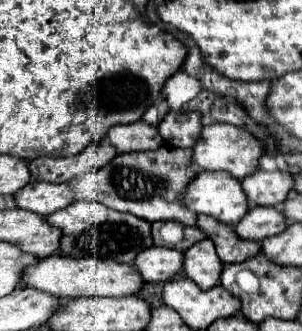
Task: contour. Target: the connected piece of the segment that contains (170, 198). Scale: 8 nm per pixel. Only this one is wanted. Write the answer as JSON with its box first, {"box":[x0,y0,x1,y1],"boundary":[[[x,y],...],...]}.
{"box":[71,145,197,225],"boundary":[[[167,145],[155,151],[119,153],[105,167],[85,173],[71,181],[77,199],[99,201],[115,211],[133,213],[145,221],[179,221],[185,225],[197,223],[197,213],[187,209],[181,201],[185,185],[197,175],[191,161],[191,149],[171,149]]]}

